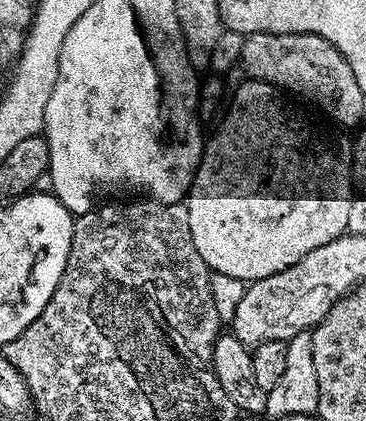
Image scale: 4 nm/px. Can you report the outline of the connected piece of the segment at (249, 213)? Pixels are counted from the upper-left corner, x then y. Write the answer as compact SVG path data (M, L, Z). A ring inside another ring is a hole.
M198 200L198 204L194 204L194 224L190 227L192 242L198 244L199 250L204 253L207 261L212 262L213 267L220 270L221 275L231 276L241 282L263 280L280 270L288 270L290 260L300 262L306 257L306 248L310 248L314 252L314 244L322 246L322 240L332 242L337 236L347 235L349 204L342 204L342 200L298 200L298 204L286 204L286 200ZM198 204L202 204L202 228L206 228L206 224L214 224L214 228L210 228L210 232L198 232Z

